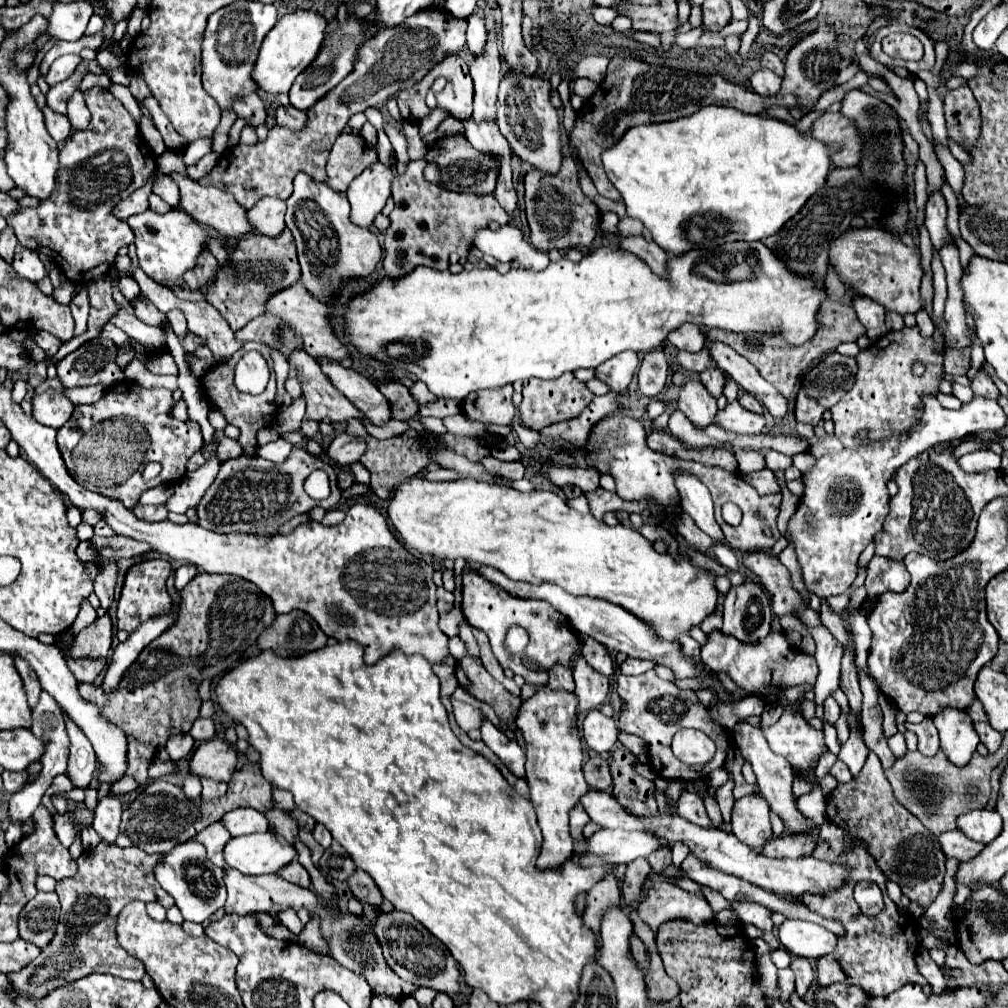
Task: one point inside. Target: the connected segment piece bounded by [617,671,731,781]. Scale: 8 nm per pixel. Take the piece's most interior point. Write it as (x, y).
(655, 710)

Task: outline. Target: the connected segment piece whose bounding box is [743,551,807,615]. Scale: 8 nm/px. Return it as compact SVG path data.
M751 551L743 555L743 567L767 591L775 615L795 615L807 605L791 587L789 571L769 551Z

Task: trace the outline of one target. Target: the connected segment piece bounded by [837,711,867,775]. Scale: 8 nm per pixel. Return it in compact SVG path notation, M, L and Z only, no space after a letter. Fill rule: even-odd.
M849 711L849 717L847 717L847 723L849 723L849 739L847 743L841 745L841 751L839 751L839 759L849 765L851 773L857 775L867 759L867 747L863 745L863 735L861 735L861 725L859 725L859 713L855 711Z

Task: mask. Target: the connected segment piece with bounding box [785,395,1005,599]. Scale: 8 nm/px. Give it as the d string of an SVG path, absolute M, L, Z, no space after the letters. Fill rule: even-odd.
M925 395L921 399L921 403L923 403L923 415L917 421L917 425L907 431L907 435L899 433L899 435L885 437L881 441L871 441L857 449L843 449L841 453L823 455L817 459L817 463L813 465L811 471L801 475L805 491L799 499L797 511L793 513L793 517L787 523L785 539L795 547L797 563L803 571L803 583L805 583L807 591L815 593L819 599L827 599L831 595L841 595L855 581L859 555L873 541L873 537L881 531L887 511L889 511L887 481L893 479L895 471L901 465L905 465L911 457L919 455L919 451L925 451L937 443L953 441L953 439L959 439L959 437L965 437L965 435L977 433L977 431L995 431L995 429L1003 427L1003 423L1005 423L1005 415L1003 415L1003 409L999 407L999 403L995 399L985 399L979 395L973 395L973 399L969 403L965 403L959 411L941 407L937 397L933 397L933 395Z

